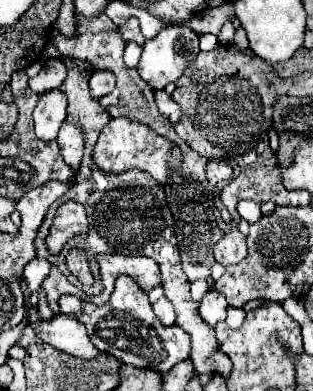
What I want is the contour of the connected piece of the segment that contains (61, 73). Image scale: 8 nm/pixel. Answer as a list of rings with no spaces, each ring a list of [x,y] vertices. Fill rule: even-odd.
[[[51,58],[43,68],[41,72],[29,80],[29,86],[37,92],[37,94],[43,94],[43,90],[53,90],[53,88],[59,88],[61,82],[65,80],[67,76],[67,68],[65,68],[65,62],[61,58]]]

